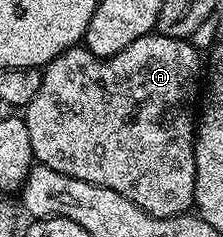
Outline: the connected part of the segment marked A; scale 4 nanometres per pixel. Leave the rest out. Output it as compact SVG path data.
M156 31L149 33L145 37L135 39L135 43L131 43L131 47L123 47L123 51L119 51L119 55L111 55L110 57L97 57L91 50L84 47L74 47L68 49L67 52L61 53L56 59L49 62L48 65L41 69L41 82L39 83L39 95L35 95L35 99L31 99L31 103L25 106L23 116L27 123L27 135L31 135L31 151L33 152L33 160L38 165L46 165L51 167L51 171L55 171L59 175L67 175L71 179L83 179L87 183L95 183L99 187L111 187L111 191L119 191L119 195L123 195L127 199L131 199L139 207L143 207L143 211L147 211L156 217L179 217L188 214L194 208L195 187L197 186L197 172L195 171L195 126L199 116L199 89L197 93L197 80L203 77L203 57L197 54L197 49L193 46L192 40L183 37L165 37L162 33Z

